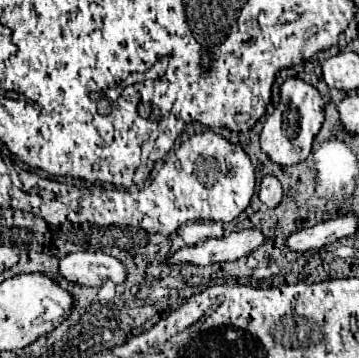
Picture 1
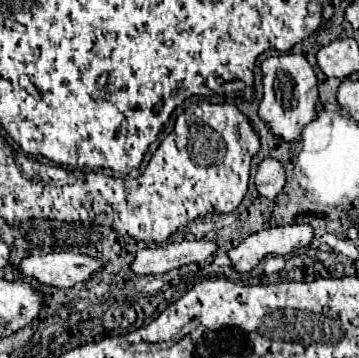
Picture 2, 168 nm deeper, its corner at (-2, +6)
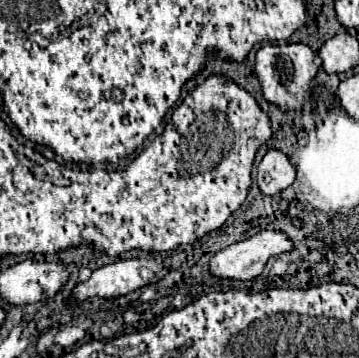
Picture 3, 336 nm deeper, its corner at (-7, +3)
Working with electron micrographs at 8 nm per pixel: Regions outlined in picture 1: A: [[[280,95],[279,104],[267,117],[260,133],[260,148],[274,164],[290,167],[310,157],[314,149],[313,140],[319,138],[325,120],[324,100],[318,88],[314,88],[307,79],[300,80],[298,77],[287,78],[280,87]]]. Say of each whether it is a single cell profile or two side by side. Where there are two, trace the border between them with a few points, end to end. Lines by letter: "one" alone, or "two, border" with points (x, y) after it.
A: one

